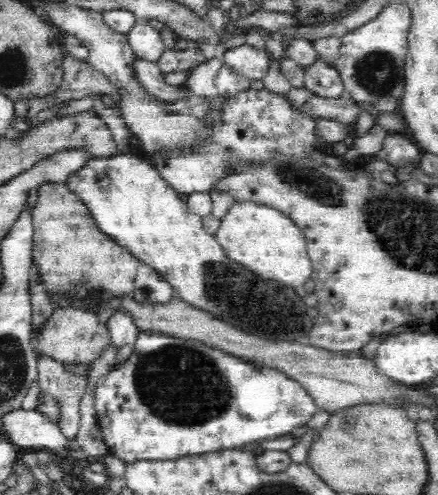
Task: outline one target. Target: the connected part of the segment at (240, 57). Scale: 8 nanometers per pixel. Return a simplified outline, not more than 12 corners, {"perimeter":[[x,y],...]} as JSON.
{"perimeter":[[243,44],[225,51],[223,63],[249,80],[262,80],[270,55]]}

